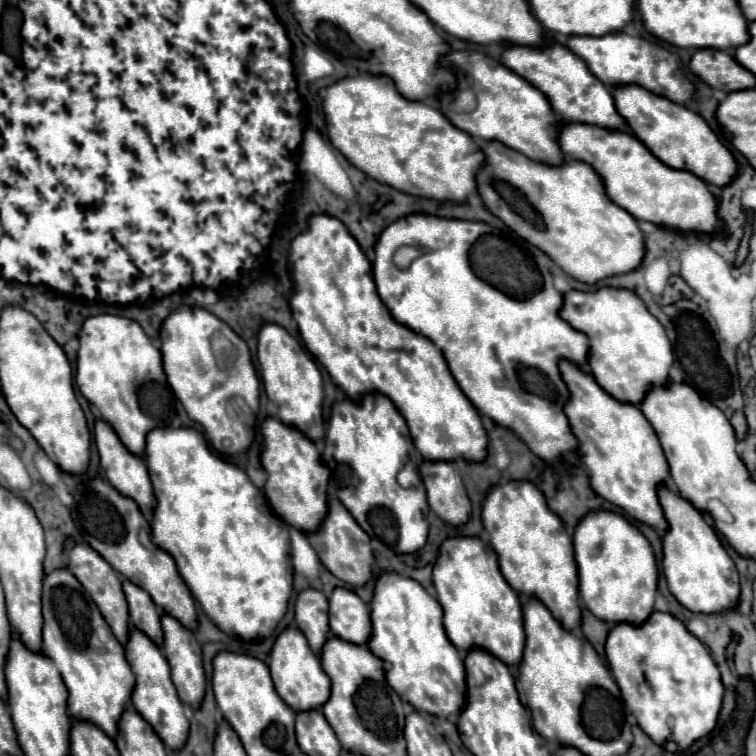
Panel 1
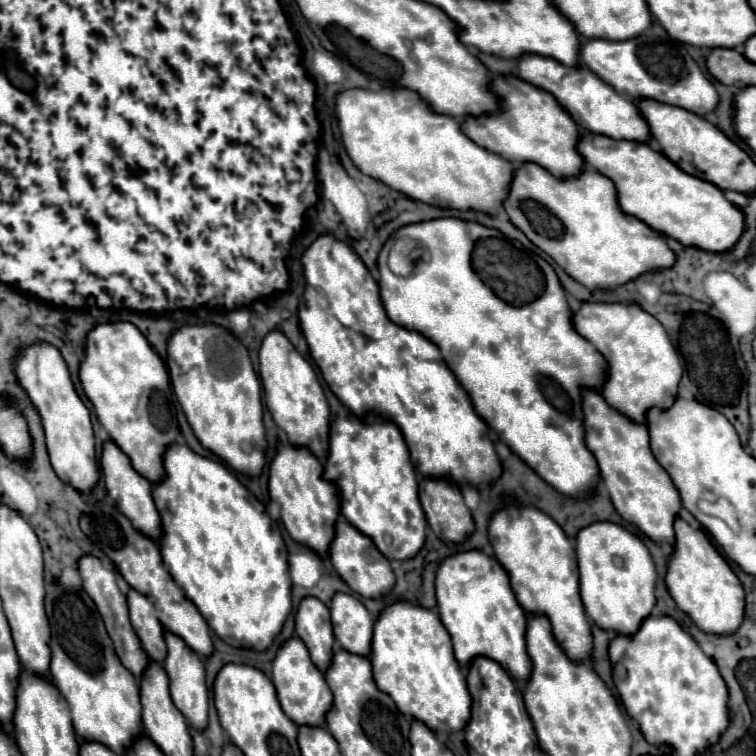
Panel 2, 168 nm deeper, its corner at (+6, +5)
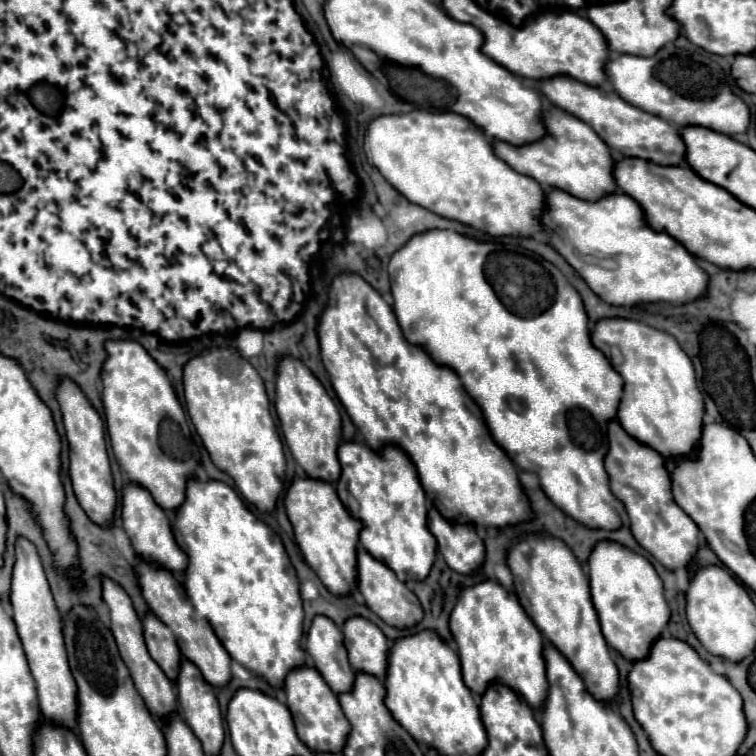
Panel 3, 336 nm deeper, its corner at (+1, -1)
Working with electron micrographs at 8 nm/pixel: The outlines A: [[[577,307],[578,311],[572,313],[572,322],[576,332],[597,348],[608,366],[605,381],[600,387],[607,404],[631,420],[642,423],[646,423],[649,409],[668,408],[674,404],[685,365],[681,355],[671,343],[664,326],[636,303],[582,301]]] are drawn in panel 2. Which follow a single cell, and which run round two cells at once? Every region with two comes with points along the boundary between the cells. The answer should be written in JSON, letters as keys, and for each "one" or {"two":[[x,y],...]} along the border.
{"A":"one"}

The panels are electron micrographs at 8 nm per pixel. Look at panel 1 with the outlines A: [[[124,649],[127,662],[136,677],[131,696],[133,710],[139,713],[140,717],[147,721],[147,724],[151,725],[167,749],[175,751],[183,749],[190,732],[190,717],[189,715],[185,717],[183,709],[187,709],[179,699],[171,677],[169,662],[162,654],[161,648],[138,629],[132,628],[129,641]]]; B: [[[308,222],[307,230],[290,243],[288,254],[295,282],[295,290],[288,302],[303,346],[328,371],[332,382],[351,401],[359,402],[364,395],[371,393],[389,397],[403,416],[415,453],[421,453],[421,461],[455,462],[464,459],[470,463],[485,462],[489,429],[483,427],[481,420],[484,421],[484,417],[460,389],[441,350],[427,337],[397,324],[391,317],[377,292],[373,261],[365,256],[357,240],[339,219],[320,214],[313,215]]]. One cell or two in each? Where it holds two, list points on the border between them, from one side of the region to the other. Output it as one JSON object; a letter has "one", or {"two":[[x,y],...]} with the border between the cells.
{"A":"one","B":"one"}

